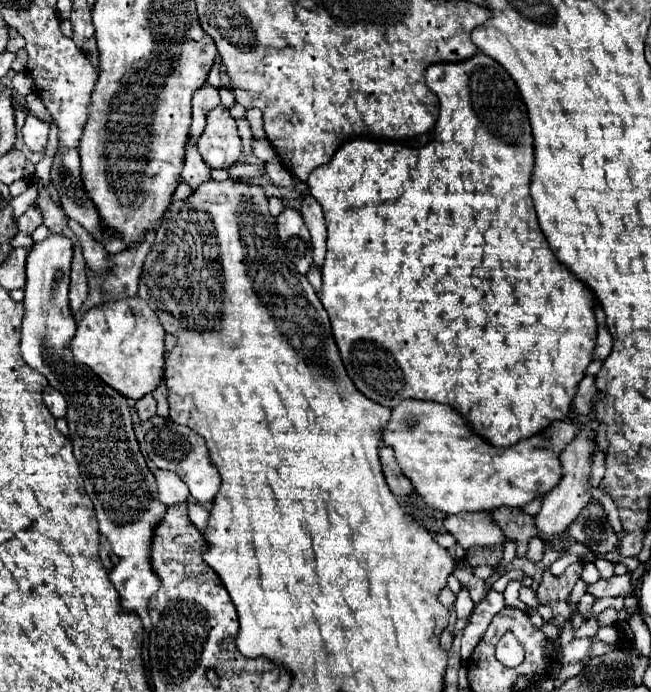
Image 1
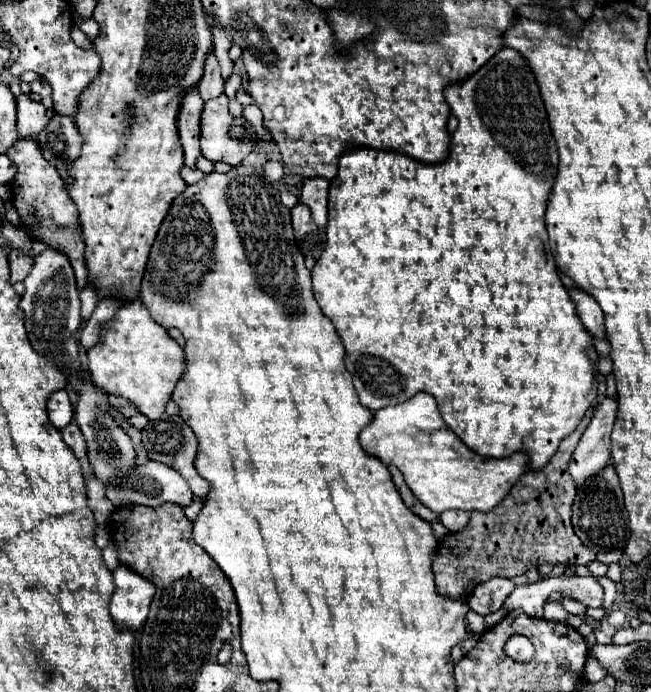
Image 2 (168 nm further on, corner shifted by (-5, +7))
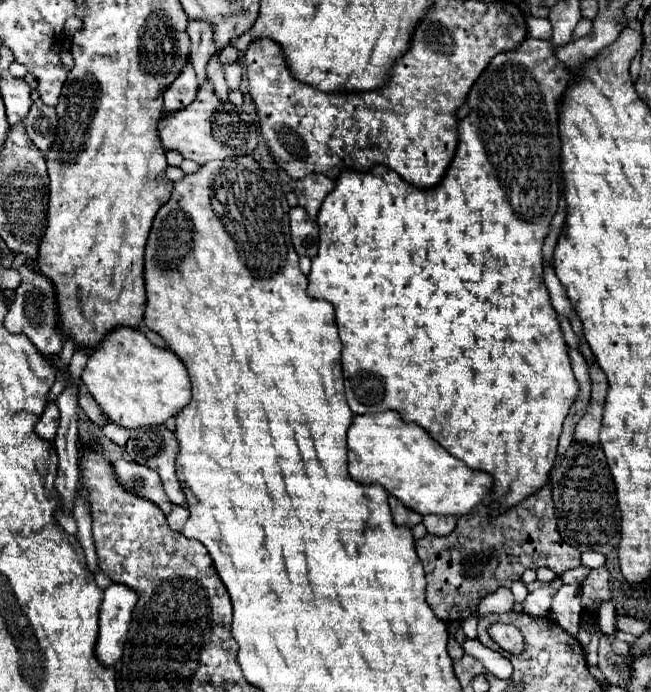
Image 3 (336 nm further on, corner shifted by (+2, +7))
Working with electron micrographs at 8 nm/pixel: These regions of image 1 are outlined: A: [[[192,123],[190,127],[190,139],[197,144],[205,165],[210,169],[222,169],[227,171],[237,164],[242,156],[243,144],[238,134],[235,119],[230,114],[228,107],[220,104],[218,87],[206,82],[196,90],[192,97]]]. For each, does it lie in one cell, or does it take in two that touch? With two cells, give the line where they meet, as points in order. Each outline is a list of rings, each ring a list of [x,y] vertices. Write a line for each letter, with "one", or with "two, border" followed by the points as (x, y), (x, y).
A: two, border (219, 103), (207, 113), (204, 128), (197, 138), (197, 142)

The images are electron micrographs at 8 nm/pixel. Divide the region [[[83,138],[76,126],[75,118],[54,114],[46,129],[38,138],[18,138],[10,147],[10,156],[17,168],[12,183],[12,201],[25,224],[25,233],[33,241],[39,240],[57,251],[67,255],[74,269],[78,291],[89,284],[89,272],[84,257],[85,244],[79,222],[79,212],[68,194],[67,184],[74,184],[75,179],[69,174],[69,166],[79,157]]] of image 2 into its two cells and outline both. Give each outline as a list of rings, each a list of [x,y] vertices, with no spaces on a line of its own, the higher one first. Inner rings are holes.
[[[54,114],[46,129],[39,133],[37,142],[48,163],[56,167],[66,184],[74,184],[68,169],[79,157],[83,144],[75,118]]]
[[[18,138],[18,141],[7,152],[17,168],[12,183],[12,201],[19,213],[21,222],[25,224],[25,233],[33,241],[39,240],[57,251],[67,255],[74,269],[78,291],[81,292],[89,284],[89,272],[84,257],[85,244],[83,231],[79,222],[79,212],[68,194],[65,179],[58,173],[53,164],[42,154],[37,138]]]

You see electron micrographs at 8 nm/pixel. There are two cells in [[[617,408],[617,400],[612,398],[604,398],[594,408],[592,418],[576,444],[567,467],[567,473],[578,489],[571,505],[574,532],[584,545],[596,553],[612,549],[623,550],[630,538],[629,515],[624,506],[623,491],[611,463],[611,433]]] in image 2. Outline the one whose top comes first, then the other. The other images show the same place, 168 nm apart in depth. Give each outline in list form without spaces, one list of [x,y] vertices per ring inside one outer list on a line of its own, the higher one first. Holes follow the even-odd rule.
[[[604,398],[594,408],[592,418],[581,435],[568,463],[567,473],[577,489],[593,480],[610,464],[611,433],[617,416],[617,400]]]
[[[612,463],[606,465],[598,476],[577,490],[571,508],[574,532],[591,551],[600,553],[612,549],[625,549],[630,538],[629,515],[624,506],[619,477]]]

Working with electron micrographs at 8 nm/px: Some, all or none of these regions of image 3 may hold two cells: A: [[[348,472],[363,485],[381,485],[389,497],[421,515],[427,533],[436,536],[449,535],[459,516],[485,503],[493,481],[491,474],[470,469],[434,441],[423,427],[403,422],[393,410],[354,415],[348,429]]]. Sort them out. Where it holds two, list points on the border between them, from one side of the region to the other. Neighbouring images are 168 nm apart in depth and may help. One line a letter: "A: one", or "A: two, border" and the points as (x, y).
A: two, border (422, 516), (435, 513), (457, 517)

